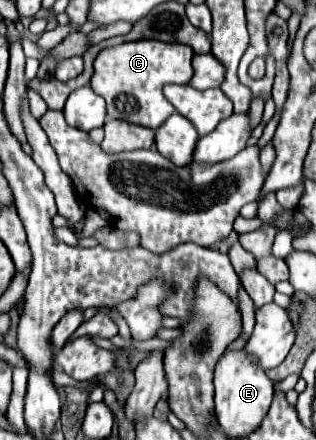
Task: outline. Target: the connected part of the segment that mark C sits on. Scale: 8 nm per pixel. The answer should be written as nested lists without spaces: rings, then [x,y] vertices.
[[[138,40],[112,46],[102,50],[94,60],[90,86],[106,100],[108,116],[156,130],[176,112],[176,108],[172,108],[172,104],[164,98],[162,88],[166,84],[188,84],[192,78],[192,56],[192,48],[178,42],[168,44],[160,40]]]

